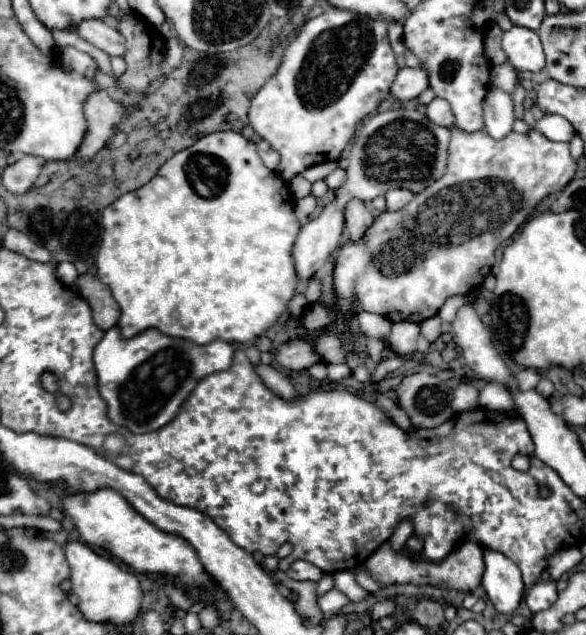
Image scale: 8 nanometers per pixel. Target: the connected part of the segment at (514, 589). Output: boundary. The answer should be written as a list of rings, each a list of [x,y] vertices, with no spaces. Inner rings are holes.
[[[492,549],[484,551],[484,561],[486,571],[482,577],[482,587],[486,589],[490,601],[498,613],[514,613],[524,597],[524,583],[518,565]]]

